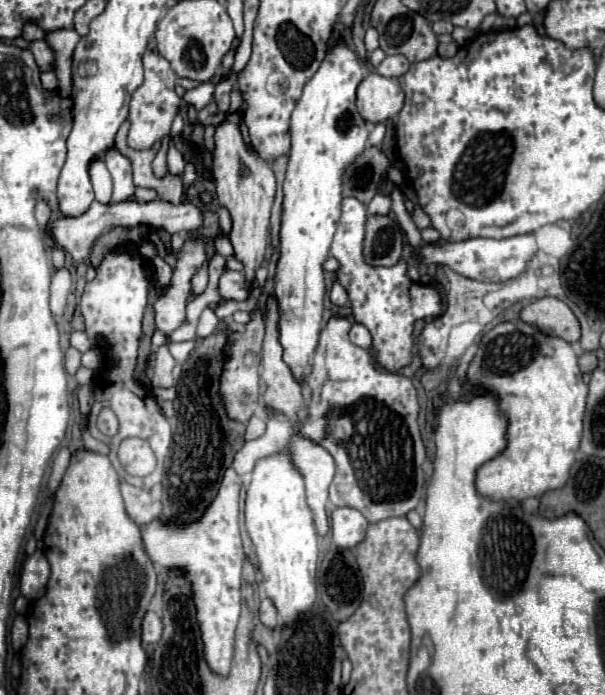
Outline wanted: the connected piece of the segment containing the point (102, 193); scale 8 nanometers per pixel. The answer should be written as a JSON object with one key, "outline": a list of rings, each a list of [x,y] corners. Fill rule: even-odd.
{"outline":[[[93,161],[89,166],[89,175],[91,175],[91,181],[93,181],[95,199],[99,203],[109,203],[111,201],[111,175],[109,175],[105,163]]]}

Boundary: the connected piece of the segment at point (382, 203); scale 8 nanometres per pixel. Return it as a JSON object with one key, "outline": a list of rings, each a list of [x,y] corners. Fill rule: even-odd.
{"outline":[[[375,195],[367,205],[367,211],[369,215],[387,215],[391,211],[391,199],[387,195]]]}

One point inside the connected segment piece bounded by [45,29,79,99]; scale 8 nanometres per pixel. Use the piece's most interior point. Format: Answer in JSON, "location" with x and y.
{"location":[63,42]}

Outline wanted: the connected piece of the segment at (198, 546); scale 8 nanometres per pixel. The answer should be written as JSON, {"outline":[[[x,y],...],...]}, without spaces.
{"outline":[[[227,469],[215,501],[197,523],[173,527],[153,521],[143,529],[143,545],[153,563],[163,569],[187,571],[187,577],[193,585],[193,601],[197,605],[197,619],[203,633],[205,659],[209,667],[219,675],[229,673],[241,603],[239,589],[245,551],[239,533],[239,493],[241,479],[233,469]]]}

